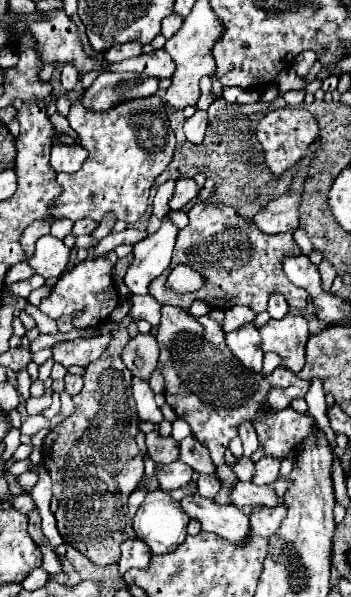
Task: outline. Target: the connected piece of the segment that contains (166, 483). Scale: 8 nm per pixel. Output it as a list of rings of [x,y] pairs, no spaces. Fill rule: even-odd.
[[[174,461],[170,465],[164,465],[160,471],[156,471],[156,477],[160,481],[162,491],[168,493],[168,491],[180,489],[180,483],[190,483],[192,469],[182,461]]]

